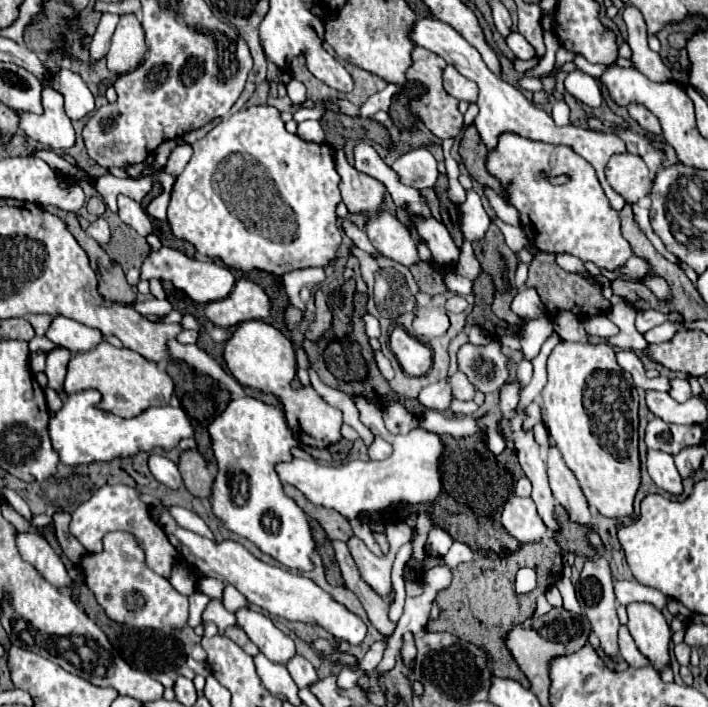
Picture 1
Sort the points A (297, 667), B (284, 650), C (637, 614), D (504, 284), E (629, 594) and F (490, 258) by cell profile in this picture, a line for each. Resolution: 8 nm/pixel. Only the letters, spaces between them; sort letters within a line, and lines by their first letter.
A
B
C
D F
E

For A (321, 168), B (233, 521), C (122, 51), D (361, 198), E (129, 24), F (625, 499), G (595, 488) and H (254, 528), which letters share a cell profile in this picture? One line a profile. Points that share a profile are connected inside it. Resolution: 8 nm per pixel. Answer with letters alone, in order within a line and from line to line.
A
B H
C E
D
F G

